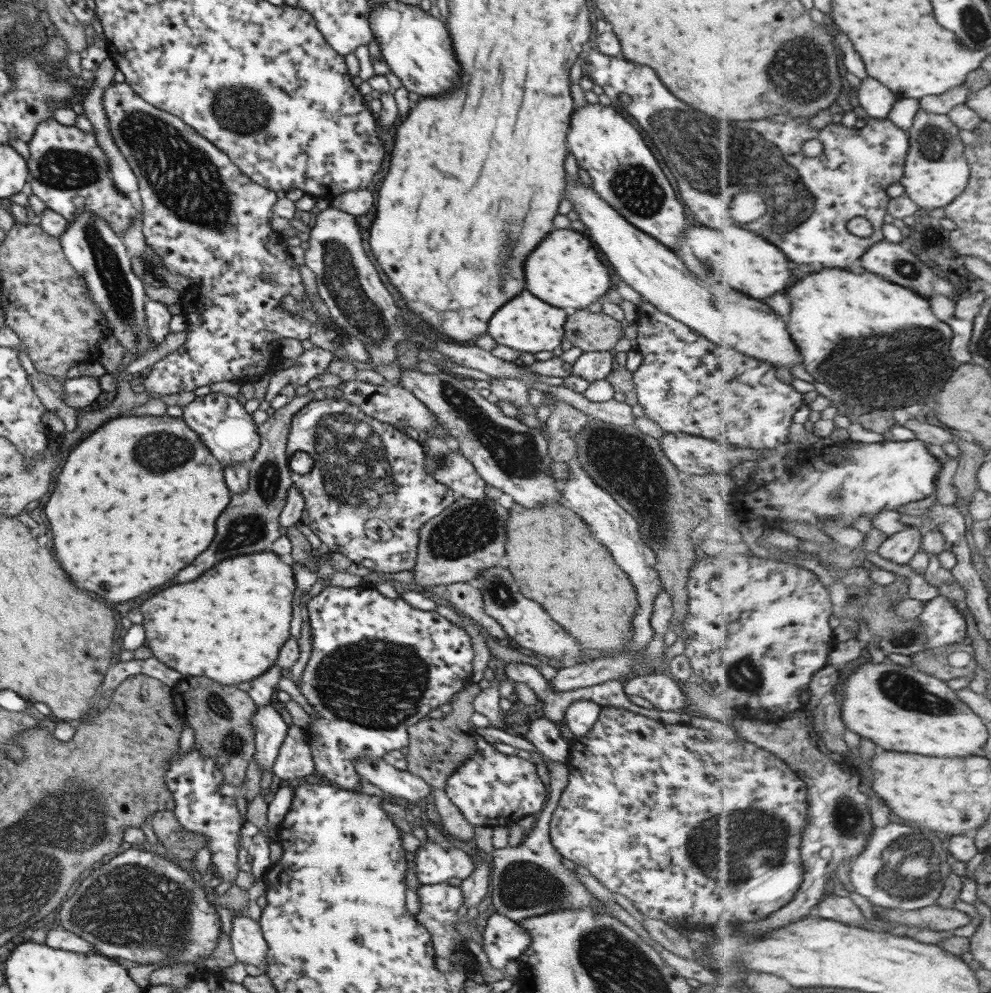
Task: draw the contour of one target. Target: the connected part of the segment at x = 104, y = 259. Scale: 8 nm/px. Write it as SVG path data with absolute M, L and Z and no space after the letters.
M78 210L76 218L68 224L68 228L64 230L64 234L60 236L62 250L68 259L68 262L74 267L74 270L84 278L86 288L90 290L90 296L96 304L96 308L100 308L100 313L109 326L109 333L124 346L127 352L132 354L133 360L136 360L142 352L150 352L157 348L152 341L152 337L148 335L147 315L145 314L144 302L146 302L146 288L142 280L132 271L130 265L130 254L124 246L121 236L114 234L114 230L98 216L90 216L86 210Z

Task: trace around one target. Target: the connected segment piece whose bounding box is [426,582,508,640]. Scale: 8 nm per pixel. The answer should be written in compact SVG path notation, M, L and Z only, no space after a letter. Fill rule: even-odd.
M460 582L446 586L432 586L426 588L426 590L451 602L466 617L473 619L478 627L486 629L492 637L498 640L508 638L504 629L502 629L502 625L486 613L481 591L473 583Z

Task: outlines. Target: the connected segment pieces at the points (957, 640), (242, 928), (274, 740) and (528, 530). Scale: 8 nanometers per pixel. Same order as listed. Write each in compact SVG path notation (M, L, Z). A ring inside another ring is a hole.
M938 596L926 603L919 616L928 627L928 650L947 650L952 645L967 646L968 622L966 616L946 596Z
M234 916L229 936L234 955L243 964L258 966L262 973L268 968L268 942L262 935L260 923L246 916Z
M273 700L266 706L258 706L251 720L255 728L256 753L253 759L258 762L261 773L273 769L289 728L275 708L275 702Z
M514 502L509 510L508 542L505 556L508 569L518 584L519 592L526 598L538 602L568 634L574 636L584 649L614 651L628 646L632 636L632 618L638 608L637 591L631 579L614 562L612 554L592 536L580 516L567 505L544 502L540 509L524 509Z

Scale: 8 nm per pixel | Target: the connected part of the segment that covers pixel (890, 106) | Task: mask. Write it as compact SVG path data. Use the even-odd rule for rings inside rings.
M876 78L864 80L859 98L868 115L871 118L880 119L888 119L890 112L895 109L896 102L898 102L898 96Z

